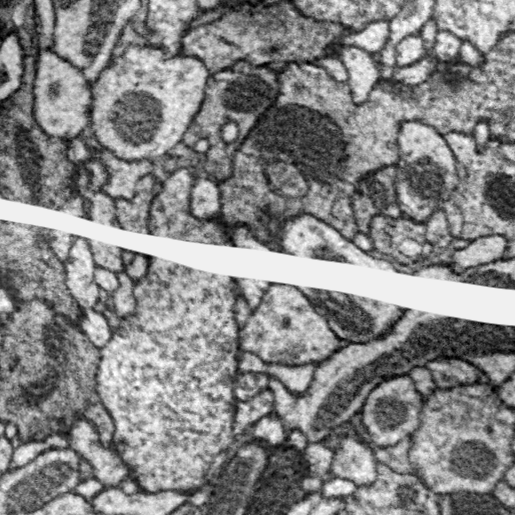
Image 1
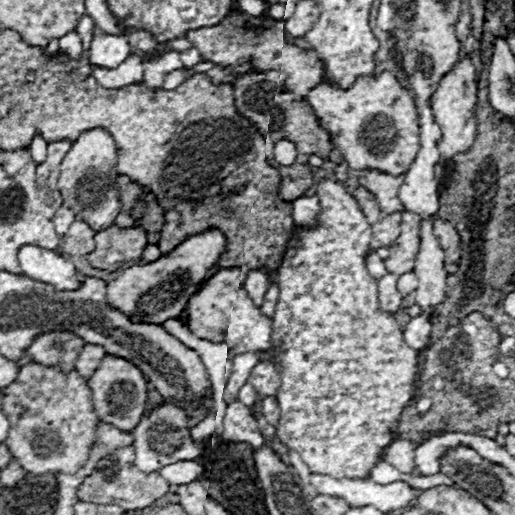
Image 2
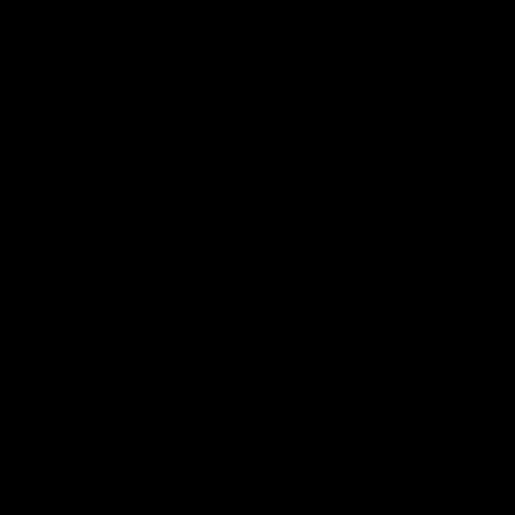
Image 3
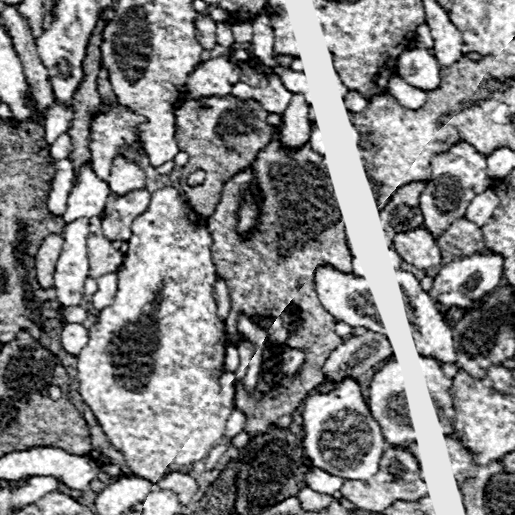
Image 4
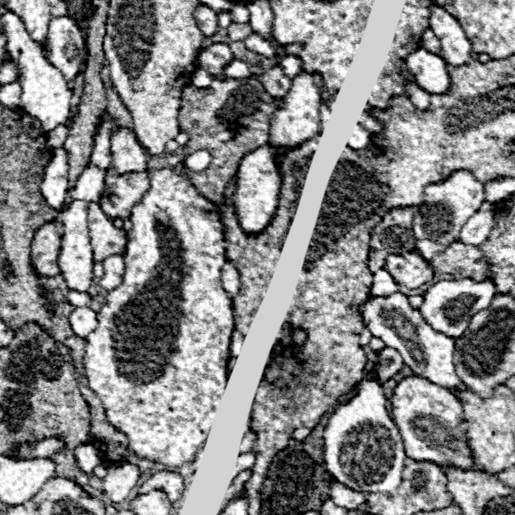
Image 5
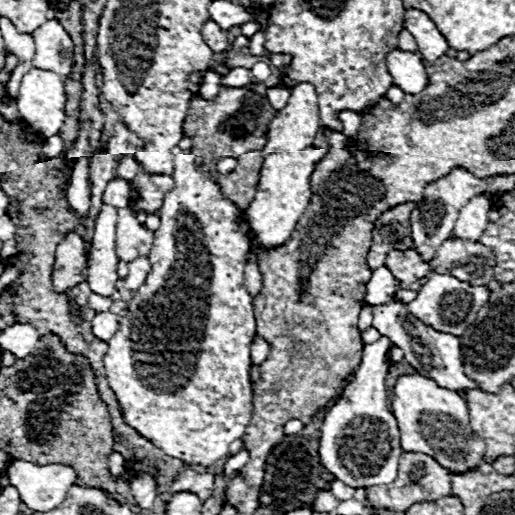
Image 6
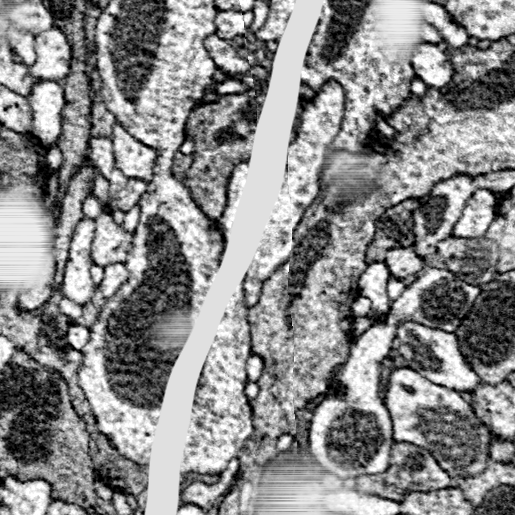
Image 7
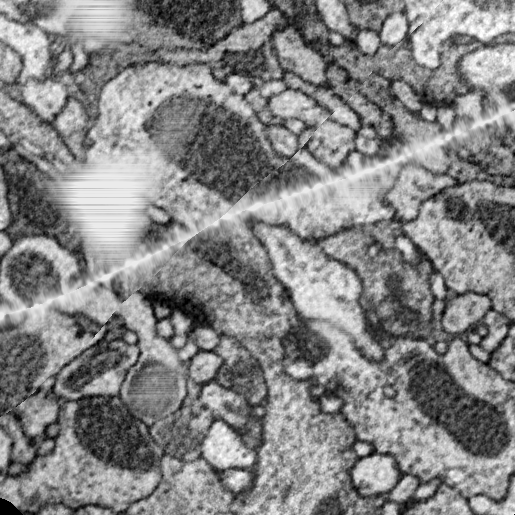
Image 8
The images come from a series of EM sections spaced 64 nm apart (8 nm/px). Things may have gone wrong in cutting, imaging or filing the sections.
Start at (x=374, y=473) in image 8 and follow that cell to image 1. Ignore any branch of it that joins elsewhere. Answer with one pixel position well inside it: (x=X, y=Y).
(x=410, y=51)

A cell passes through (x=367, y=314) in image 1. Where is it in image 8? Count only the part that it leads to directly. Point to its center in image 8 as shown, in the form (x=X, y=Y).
(x=99, y=372)

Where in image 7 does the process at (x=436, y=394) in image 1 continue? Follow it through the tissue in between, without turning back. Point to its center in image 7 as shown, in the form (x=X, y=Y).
(x=499, y=409)

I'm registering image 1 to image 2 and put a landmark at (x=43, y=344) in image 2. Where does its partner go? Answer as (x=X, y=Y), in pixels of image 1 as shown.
(x=470, y=368)

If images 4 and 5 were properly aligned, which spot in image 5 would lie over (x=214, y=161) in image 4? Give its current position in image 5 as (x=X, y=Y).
(x=217, y=143)

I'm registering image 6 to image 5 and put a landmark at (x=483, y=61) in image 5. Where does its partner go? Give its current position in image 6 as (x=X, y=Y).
(x=457, y=57)

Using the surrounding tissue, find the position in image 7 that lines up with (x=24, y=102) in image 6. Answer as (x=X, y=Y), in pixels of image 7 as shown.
(x=27, y=109)

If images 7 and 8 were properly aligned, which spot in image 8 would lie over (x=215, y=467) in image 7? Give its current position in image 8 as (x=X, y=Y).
(x=87, y=138)

